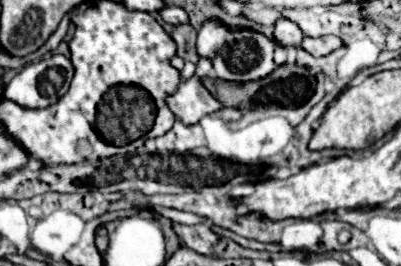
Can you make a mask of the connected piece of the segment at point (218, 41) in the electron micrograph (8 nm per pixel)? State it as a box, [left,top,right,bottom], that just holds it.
[198,20,276,82]

